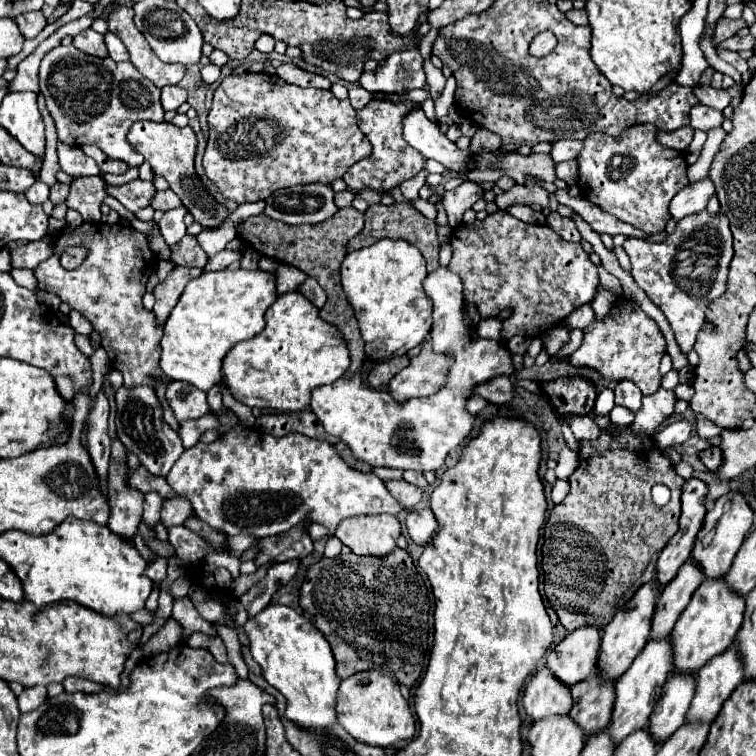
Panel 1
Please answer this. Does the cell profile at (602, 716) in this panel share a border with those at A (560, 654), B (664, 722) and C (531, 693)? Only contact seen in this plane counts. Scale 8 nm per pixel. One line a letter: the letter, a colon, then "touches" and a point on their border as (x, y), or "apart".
A: touches (583, 680)
B: apart
C: touches (571, 700)

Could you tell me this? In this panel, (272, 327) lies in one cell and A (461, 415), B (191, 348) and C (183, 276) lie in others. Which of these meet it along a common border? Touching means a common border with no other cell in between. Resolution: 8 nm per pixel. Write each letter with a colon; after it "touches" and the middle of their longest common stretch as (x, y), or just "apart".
A: touches (319, 386)
B: touches (247, 338)
C: apart

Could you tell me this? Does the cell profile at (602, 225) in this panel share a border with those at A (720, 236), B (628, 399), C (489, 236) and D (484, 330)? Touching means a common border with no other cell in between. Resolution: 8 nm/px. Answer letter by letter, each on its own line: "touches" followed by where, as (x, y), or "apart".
A: touches (638, 237)
B: apart
C: apart
D: apart

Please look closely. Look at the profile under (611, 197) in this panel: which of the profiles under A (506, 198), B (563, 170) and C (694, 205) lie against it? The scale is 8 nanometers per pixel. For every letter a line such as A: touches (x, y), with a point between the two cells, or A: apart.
A: apart
B: touches (578, 172)
C: touches (672, 198)

